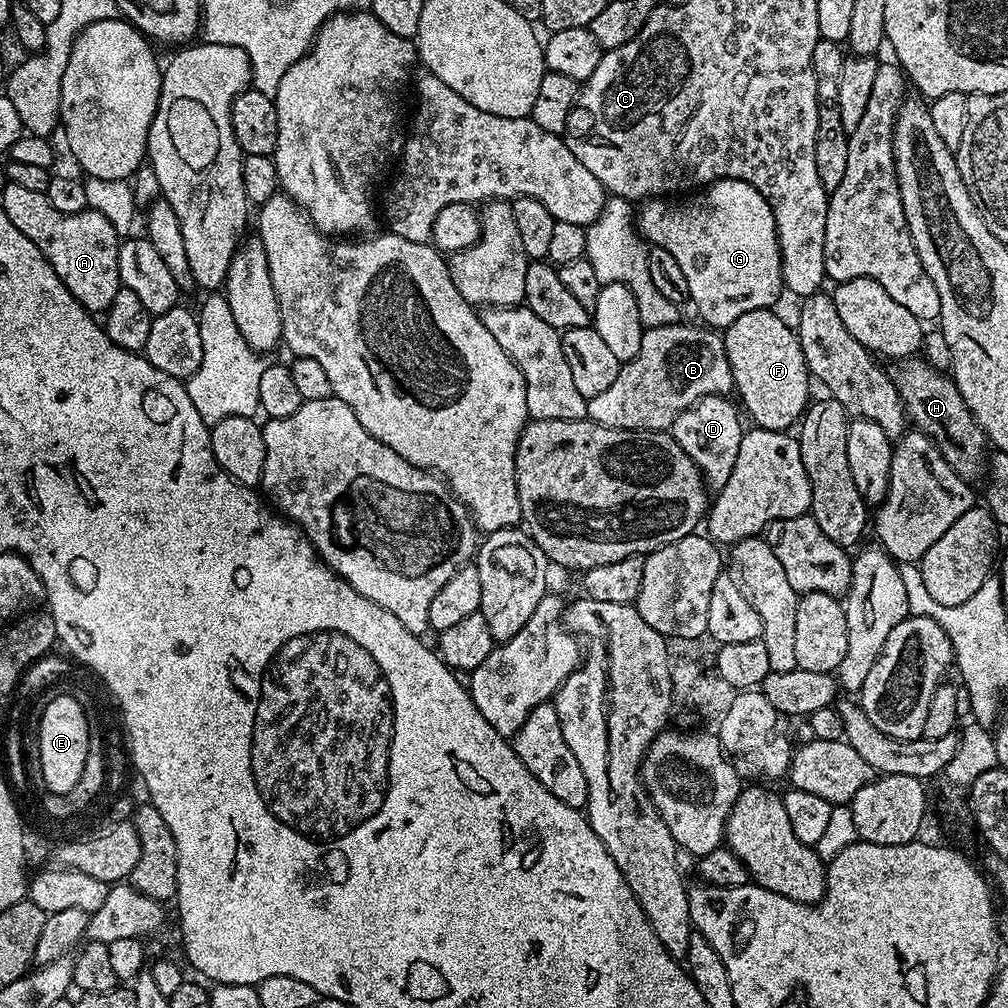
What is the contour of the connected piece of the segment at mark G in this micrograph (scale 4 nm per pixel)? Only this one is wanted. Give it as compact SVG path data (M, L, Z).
M716 180L713 184L707 185L699 194L693 196L696 196L693 200L684 200L688 198L653 198L641 203L638 208L638 231L651 247L667 250L678 261L678 267L682 269L682 274L686 274L686 282L690 282L689 301L693 305L696 303L696 312L704 319L701 321L713 329L723 330L730 326L730 322L734 322L734 318L742 318L742 314L747 314L749 310L772 308L775 305L775 300L779 298L780 292L782 293L784 279L782 278L782 262L780 261L774 210L770 210L766 198L762 198L762 194L757 188L750 186L750 182L741 180Z

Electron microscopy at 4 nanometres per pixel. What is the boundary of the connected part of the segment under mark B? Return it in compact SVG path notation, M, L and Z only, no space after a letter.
M677 322L645 328L641 342L641 352L628 363L621 363L618 378L602 394L594 394L588 401L587 419L595 424L607 428L621 428L622 430L638 430L639 432L663 432L671 429L674 418L682 410L694 406L707 396L722 396L733 391L732 371L730 362L726 358L724 337L719 331L708 326L695 328L692 324Z

